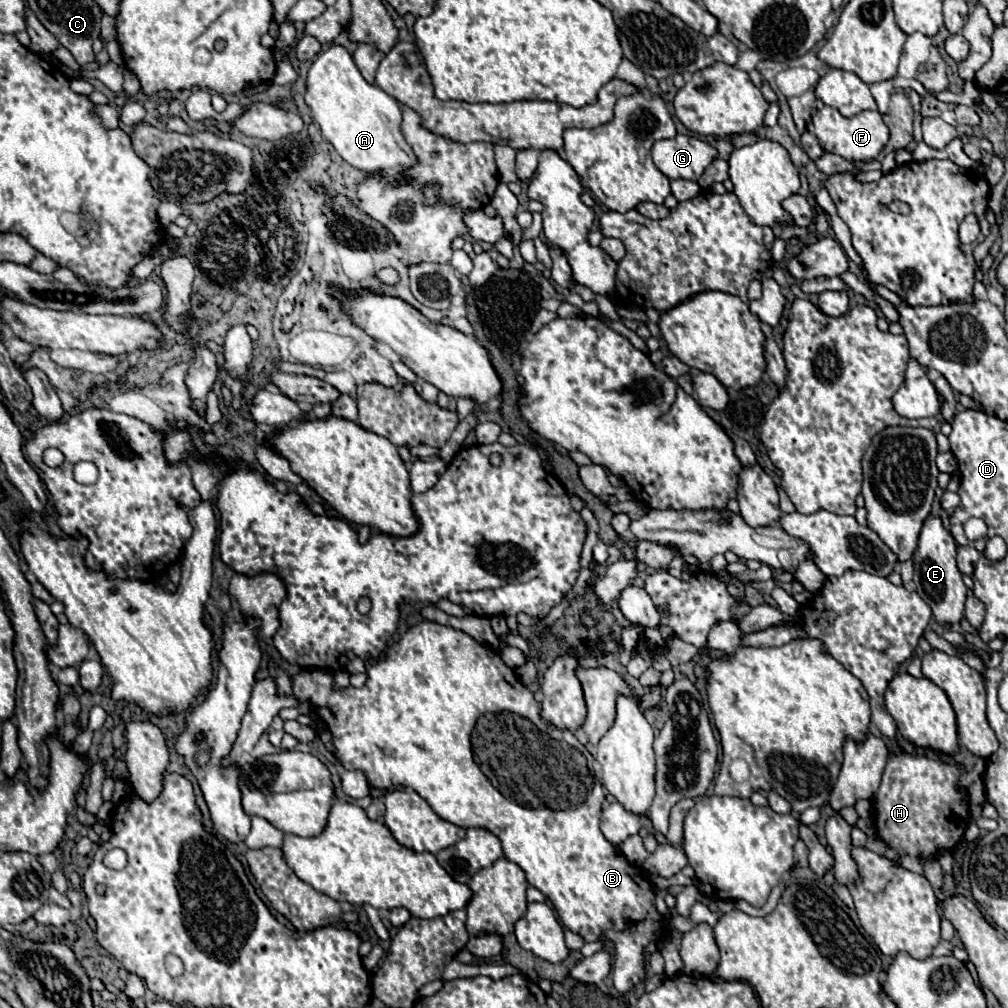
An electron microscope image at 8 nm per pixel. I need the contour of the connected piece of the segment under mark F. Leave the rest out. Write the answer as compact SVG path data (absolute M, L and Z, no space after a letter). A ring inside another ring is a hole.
M822 107L812 113L812 123L814 123L814 135L818 137L824 151L836 153L840 157L848 157L852 161L876 159L876 155L884 149L884 145L888 143L888 137L890 137L890 131L878 111L862 111L862 113L846 119L840 115L838 109Z

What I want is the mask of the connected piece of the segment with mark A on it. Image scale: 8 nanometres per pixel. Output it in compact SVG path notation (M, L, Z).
M332 45L318 53L308 69L306 105L322 129L322 135L334 145L344 161L364 173L384 171L386 181L396 181L398 173L406 171L416 161L410 145L400 133L400 105L378 85L364 81L352 55L342 45Z

